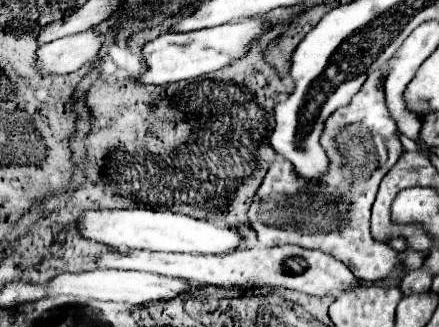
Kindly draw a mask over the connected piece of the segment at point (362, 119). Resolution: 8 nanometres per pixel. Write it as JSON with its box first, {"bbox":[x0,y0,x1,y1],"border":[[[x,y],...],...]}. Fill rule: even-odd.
{"bbox":[248,72,422,282],"border":[[[380,72],[370,74],[360,92],[350,100],[350,104],[336,110],[328,118],[322,144],[330,156],[330,172],[320,180],[320,186],[318,182],[312,184],[304,182],[302,178],[296,178],[290,168],[292,164],[278,158],[268,168],[248,208],[248,220],[260,244],[296,244],[310,250],[328,252],[332,258],[346,264],[362,282],[382,280],[398,264],[404,264],[410,270],[422,266],[422,256],[414,250],[408,250],[406,254],[394,254],[390,248],[374,240],[370,234],[370,208],[374,204],[378,184],[404,152],[396,136],[396,122],[390,118],[386,110],[384,92],[376,88],[378,78]],[[352,192],[356,192],[356,196],[352,196]],[[352,208],[356,208],[356,216],[352,216]]]}

